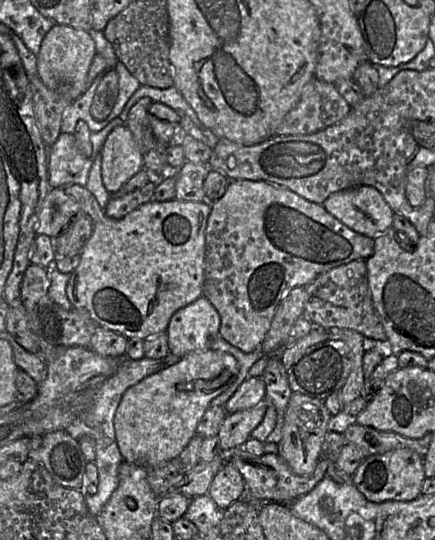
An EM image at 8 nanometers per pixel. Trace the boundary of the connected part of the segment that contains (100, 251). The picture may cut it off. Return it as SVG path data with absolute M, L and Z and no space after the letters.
M71 184L63 190L80 205L80 212L87 214L94 225L92 236L80 251L80 262L67 282L66 294L72 306L87 310L97 325L120 333L127 339L145 340L165 332L172 315L203 294L205 231L211 203L206 200L152 200L116 220L105 214L86 187Z

